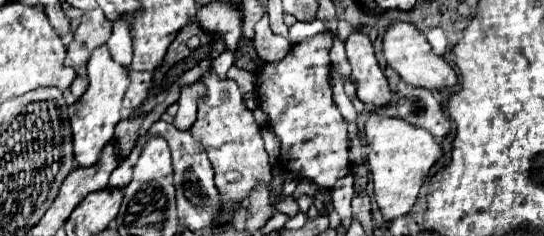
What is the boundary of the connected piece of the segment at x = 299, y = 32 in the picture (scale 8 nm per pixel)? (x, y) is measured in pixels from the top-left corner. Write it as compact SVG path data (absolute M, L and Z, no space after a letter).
M314 19L314 21L308 21L308 23L298 21L298 23L294 23L294 25L290 27L290 35L288 35L288 39L290 39L290 43L298 43L298 41L306 39L308 35L320 33L322 29L324 29L324 23L322 23L320 19Z

